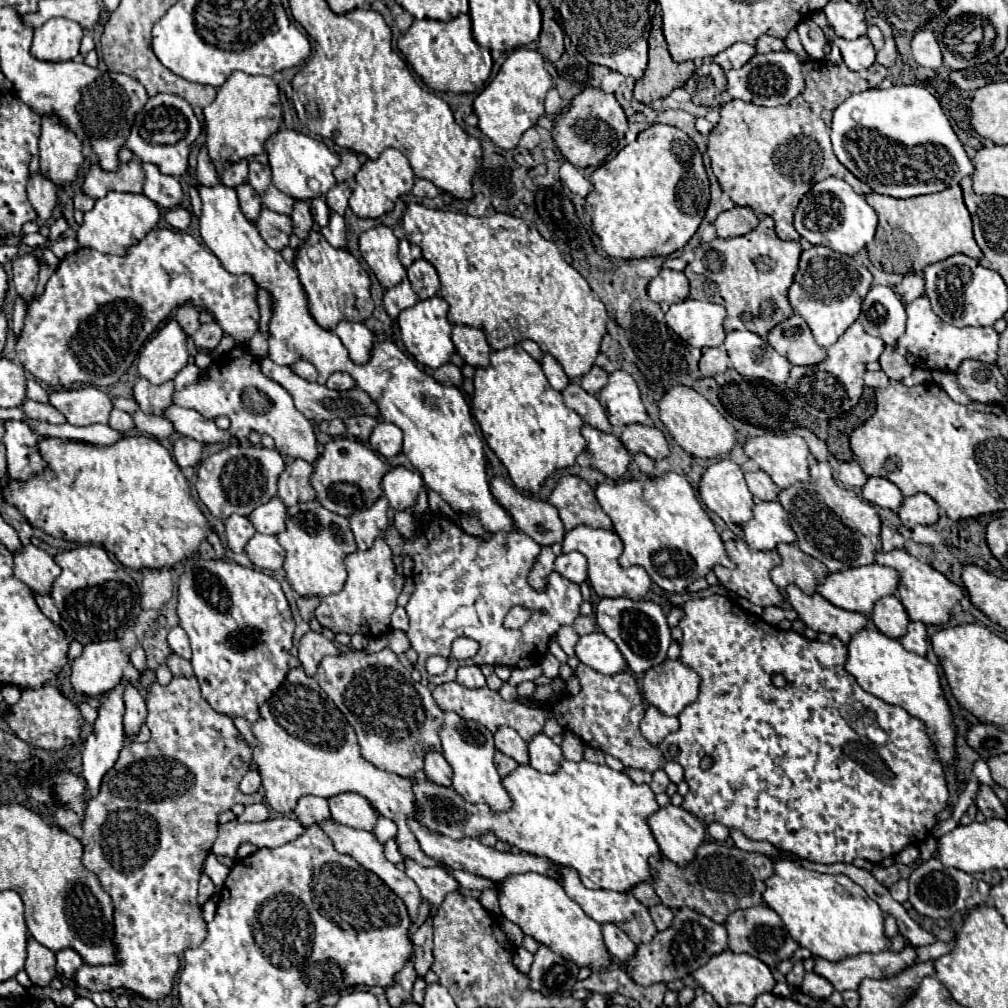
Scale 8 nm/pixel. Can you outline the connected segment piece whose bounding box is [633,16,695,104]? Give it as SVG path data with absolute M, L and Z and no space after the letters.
M661 16L653 18L653 28L649 34L649 64L645 76L635 84L635 98L643 104L651 104L653 100L667 98L671 90L683 86L687 78L695 72L695 64L687 62L673 62L667 42L661 32Z

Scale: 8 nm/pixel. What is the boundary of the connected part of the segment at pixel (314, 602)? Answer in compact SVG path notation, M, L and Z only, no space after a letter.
M311 596L311 598L299 598L297 600L297 606L299 606L299 612L301 612L301 618L305 622L309 622L313 616L315 616L315 608L319 606L321 598L319 596Z

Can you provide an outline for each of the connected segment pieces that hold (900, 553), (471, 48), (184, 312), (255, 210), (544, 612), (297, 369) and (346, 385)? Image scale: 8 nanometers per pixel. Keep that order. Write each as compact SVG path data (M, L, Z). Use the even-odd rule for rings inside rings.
M905 550L879 552L879 554L875 554L875 560L877 560L877 564L895 568L901 574L901 582L899 582L899 588L897 588L897 598L903 602L911 620L919 620L919 622L935 624L935 626L943 626L943 624L949 622L953 606L963 598L963 588L961 586L953 584L947 576L943 576L935 568L931 568L929 564L917 560L915 556L911 556Z
M461 14L449 22L415 20L411 28L397 40L397 48L406 62L434 92L479 92L491 74L491 54L471 38L471 18Z
M191 304L181 306L177 310L177 314L175 314L175 320L179 322L179 326L181 326L183 332L185 330L197 330L201 326L199 324L199 310L195 306L191 306Z
M241 184L235 190L237 190L239 206L241 206L245 218L249 222L255 222L259 218L259 212L261 212L261 198L259 198L259 194L255 194L255 190L249 184Z
M431 514L429 522L423 526L423 530L419 530L415 540L403 540L397 534L397 528L391 526L385 534L385 542L391 546L395 556L409 554L415 562L415 592L405 606L411 620L407 636L411 640L411 648L415 648L419 654L415 668L427 682L451 682L455 680L455 670L459 666L501 664L509 668L527 668L541 664L555 632L565 624L571 626L579 616L583 598L575 582L551 572L547 578L549 588L545 592L535 592L529 586L527 574L533 568L541 546L519 530L511 534L499 532L485 542L477 536L465 534L449 518ZM515 604L525 604L531 610L531 618L523 628L509 630L503 626L503 618ZM459 636L469 636L479 642L479 652L473 658L455 660L449 656L451 642ZM433 654L449 658L449 668L441 676L431 676L425 670L425 662Z
M297 360L297 362L293 362L291 366L289 366L297 376L301 376L303 380L309 380L309 382L315 382L317 380L317 370L315 370L315 366L311 364L311 362L307 362L307 360Z
M335 372L327 380L327 388L331 388L331 390L351 390L351 388L355 388L355 380L349 374Z

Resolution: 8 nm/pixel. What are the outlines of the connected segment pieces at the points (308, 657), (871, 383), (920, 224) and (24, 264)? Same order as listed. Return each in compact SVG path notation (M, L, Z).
M307 632L299 644L299 662L301 662L301 668L305 670L307 676L315 676L317 666L323 660L323 656L343 654L343 652L345 652L345 648L337 648L323 634Z
M867 372L865 374L865 386L869 388L885 388L889 384L889 378L885 372Z
M949 186L939 194L925 194L915 198L891 198L883 194L867 194L867 204L879 214L879 226L875 240L867 246L869 260L875 266L881 266L885 272L907 274L921 272L925 266L941 262L953 254L965 254L975 260L983 258L973 230L971 216L965 208L963 194L959 186Z
M33 254L17 256L13 260L13 282L15 290L21 298L25 298L25 306L29 306L35 298L35 286L37 286L37 274L39 274L39 260Z

